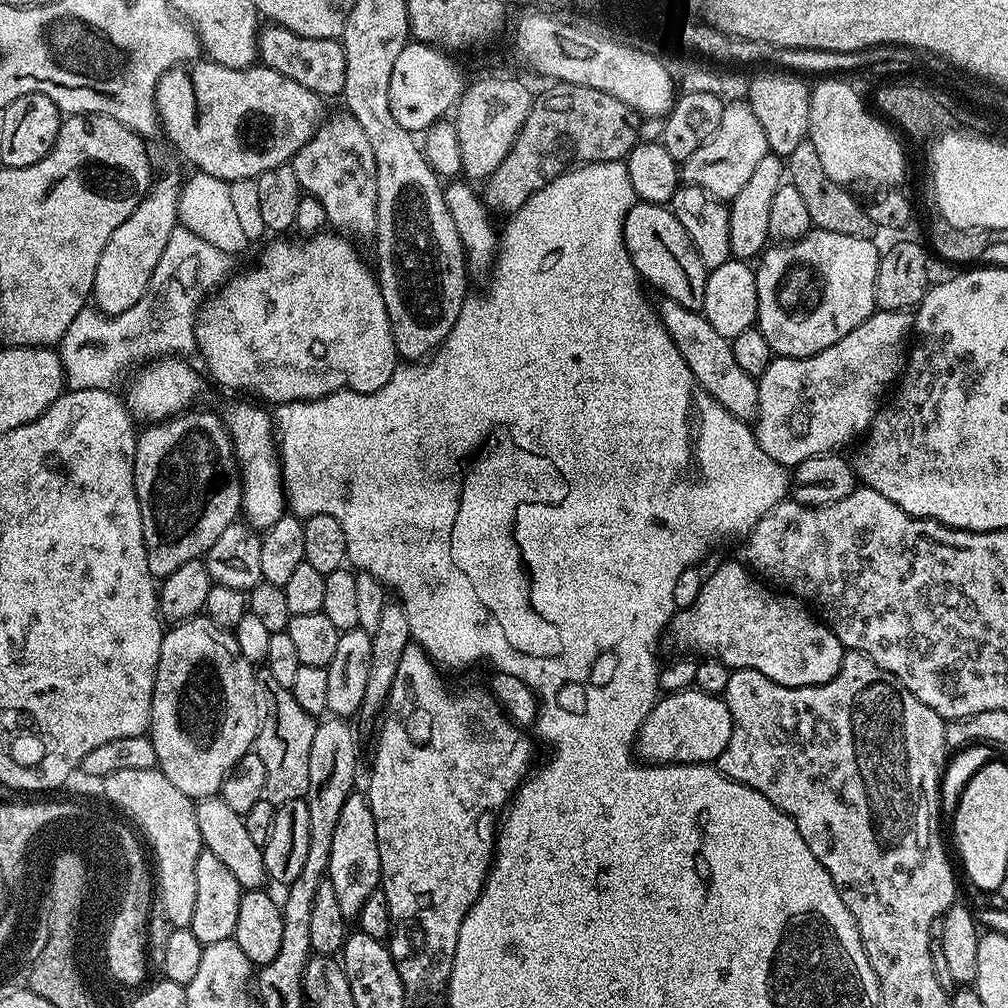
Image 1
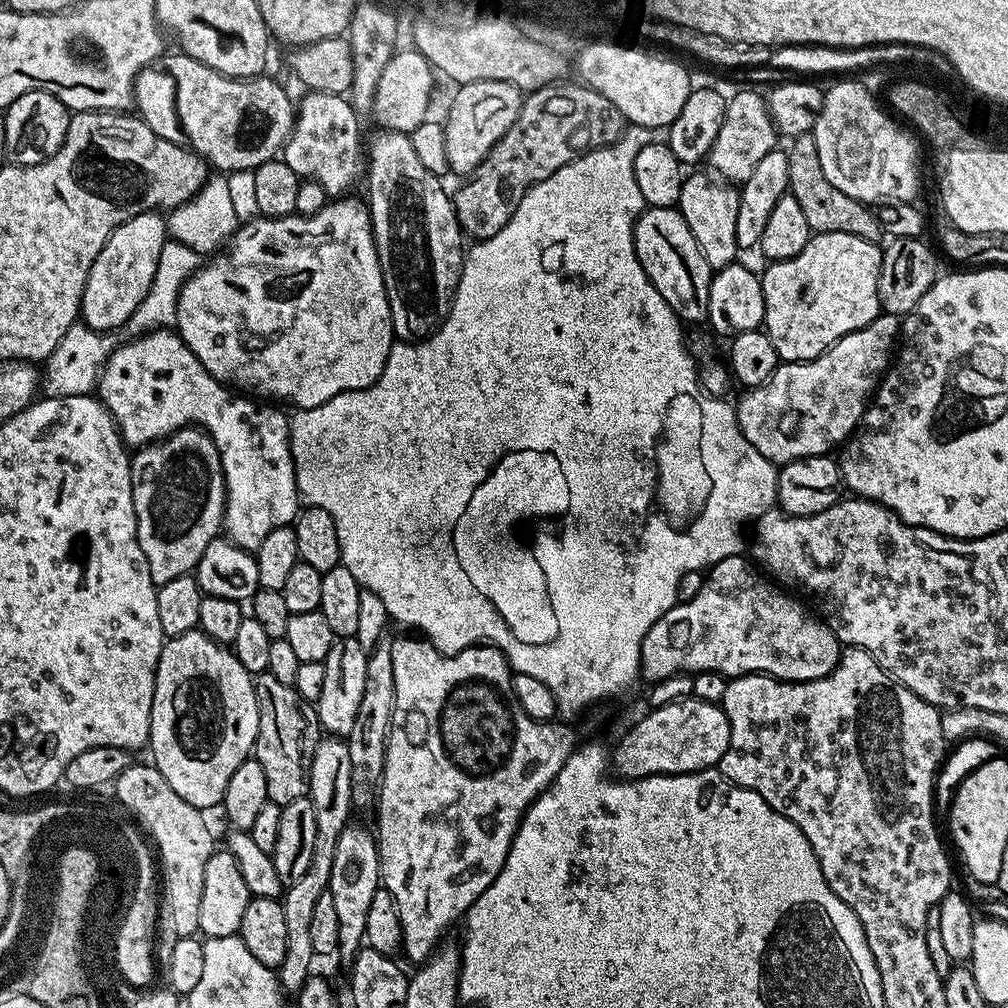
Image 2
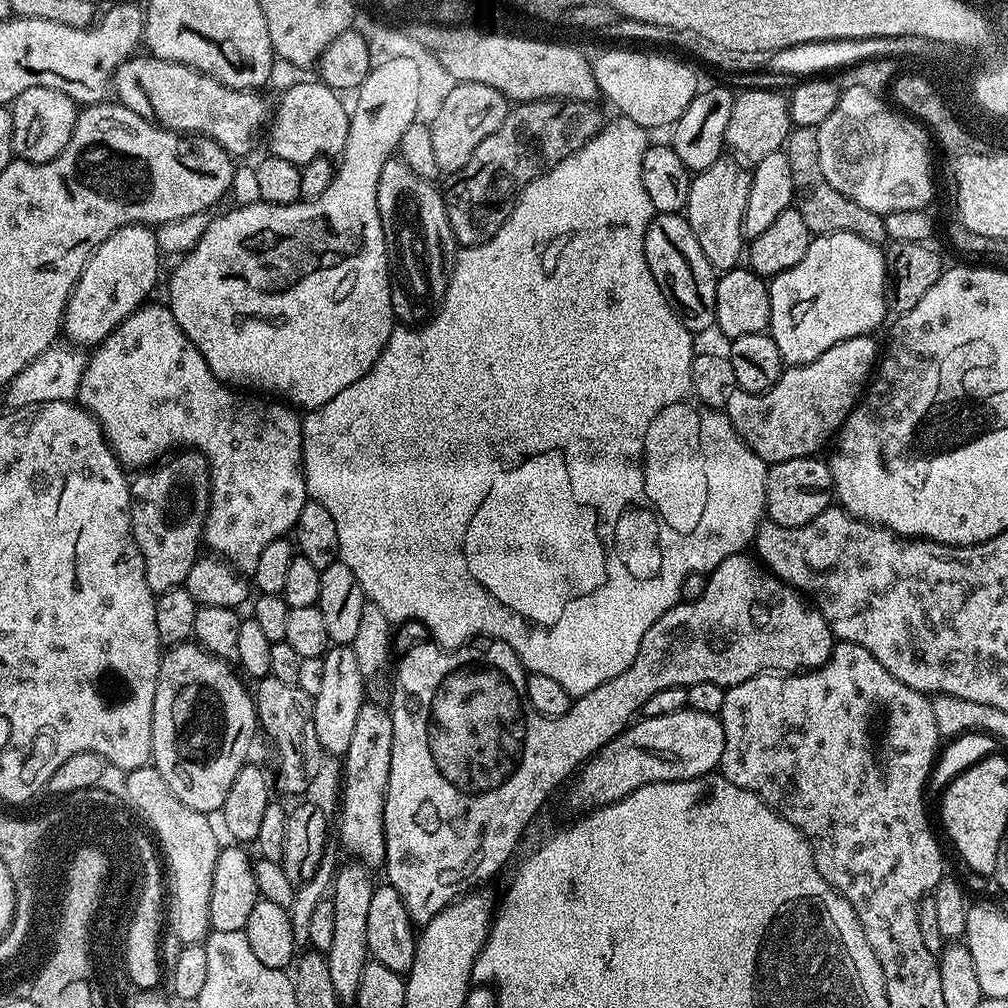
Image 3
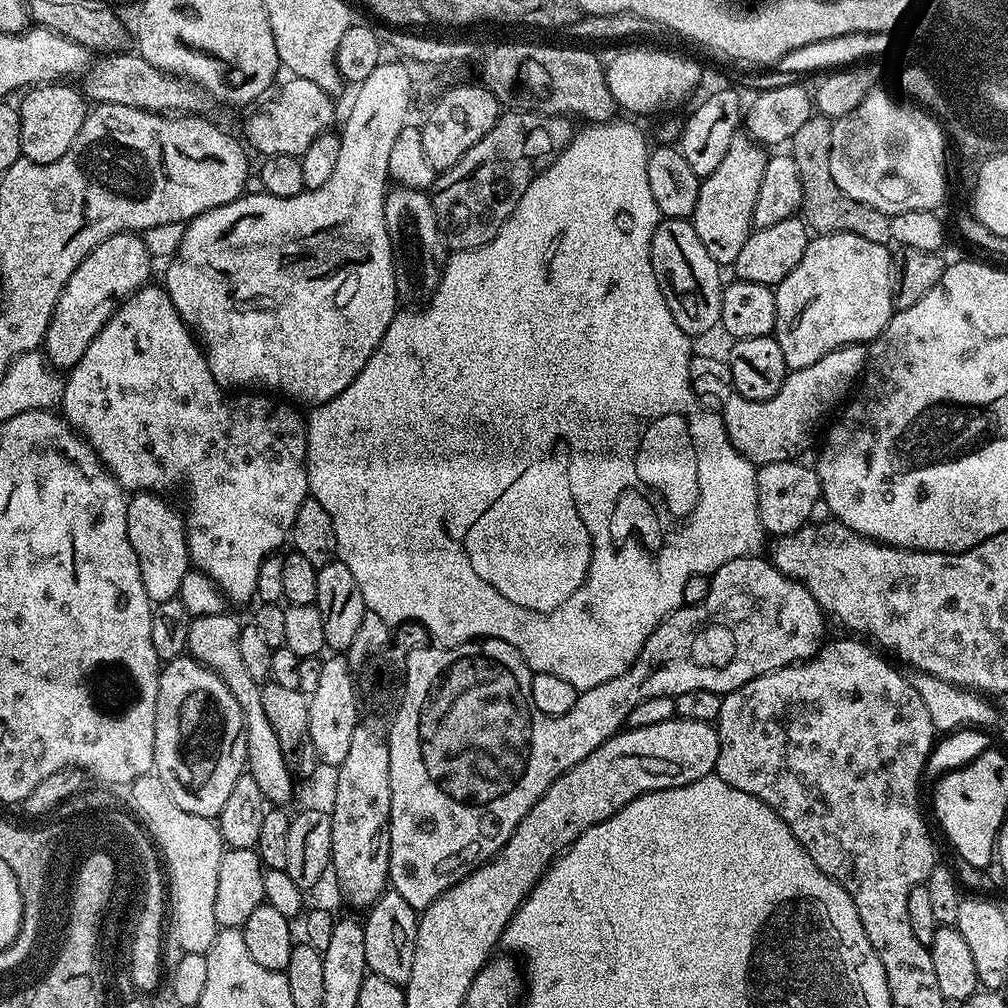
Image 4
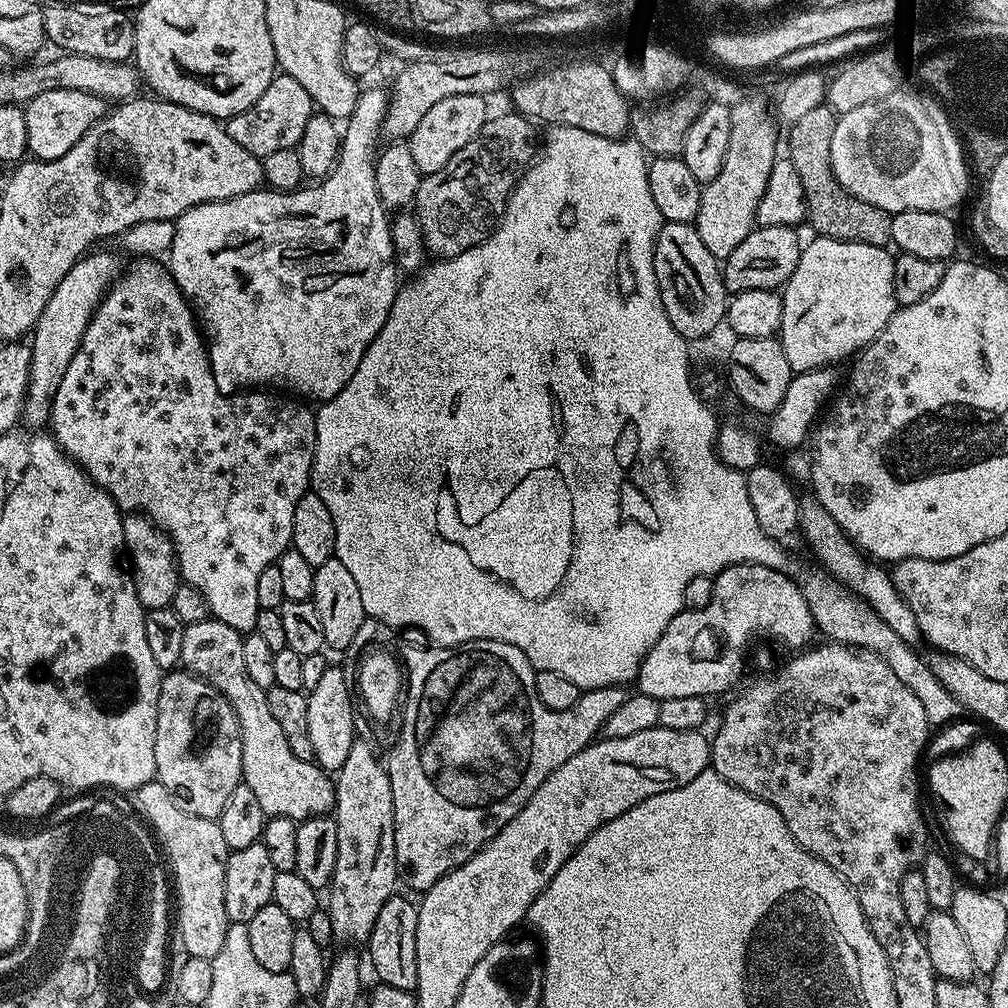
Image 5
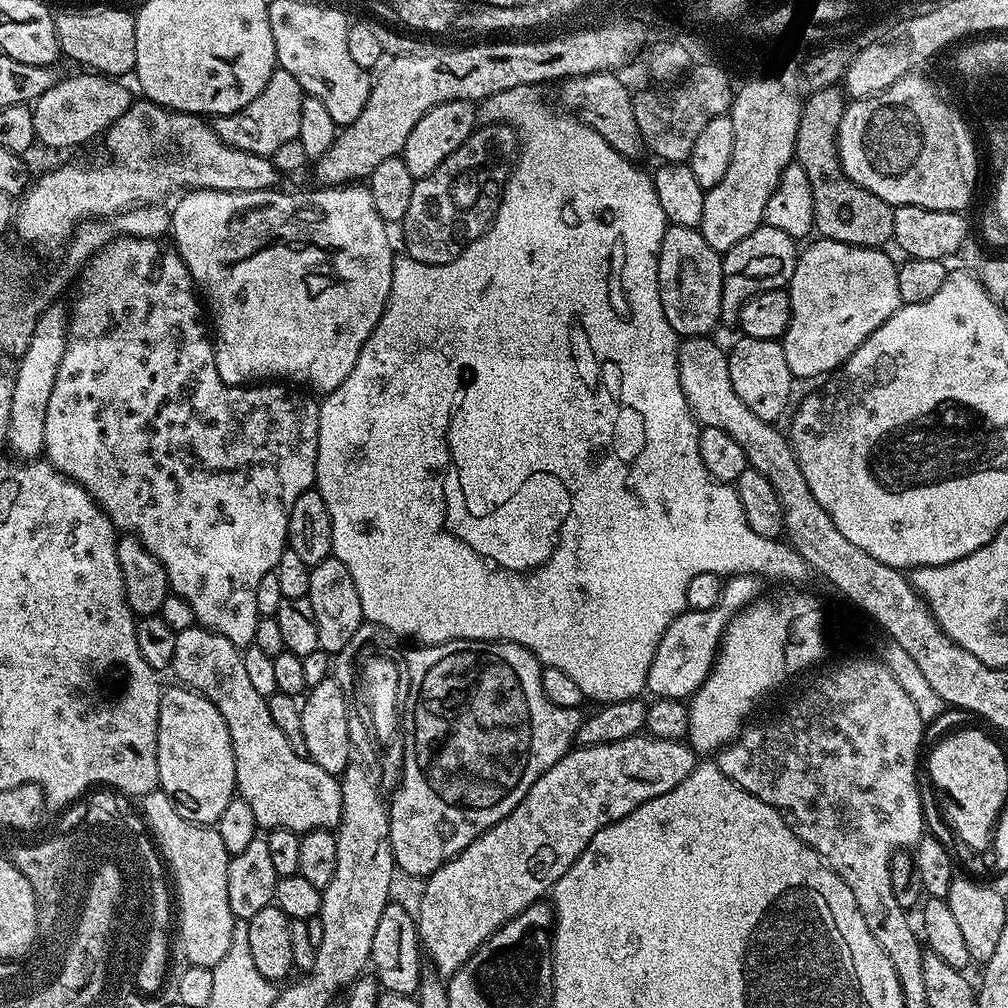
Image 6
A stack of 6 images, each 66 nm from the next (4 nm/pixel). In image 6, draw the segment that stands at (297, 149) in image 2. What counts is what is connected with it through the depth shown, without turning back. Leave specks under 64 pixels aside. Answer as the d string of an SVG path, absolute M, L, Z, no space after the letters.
M277 67L276 71L270 74L270 82L262 86L262 94L258 94L254 102L242 106L242 110L234 110L234 114L215 117L211 121L212 129L226 146L234 146L250 154L271 158L274 150L278 150L278 146L296 139L305 95L298 86L294 74Z

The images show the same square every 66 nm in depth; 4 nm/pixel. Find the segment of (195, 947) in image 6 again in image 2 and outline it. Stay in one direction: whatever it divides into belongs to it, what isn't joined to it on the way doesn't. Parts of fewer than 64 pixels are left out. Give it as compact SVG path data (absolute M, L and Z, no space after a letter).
M133 762L126 770L122 770L122 774L118 774L115 778L115 788L115 799L120 801L121 806L134 817L135 823L152 840L156 839L154 848L158 853L158 876L162 881L162 891L159 893L160 920L163 923L168 923L173 937L196 936L200 930L198 910L202 903L202 877L206 871L206 862L210 862L214 851L212 832L208 829L207 818L204 817L207 815L201 809L190 806L190 802L186 802L186 798L178 798L178 794L174 794L174 789L171 788L170 782L166 782L166 778L162 778L160 771L148 762L145 764Z

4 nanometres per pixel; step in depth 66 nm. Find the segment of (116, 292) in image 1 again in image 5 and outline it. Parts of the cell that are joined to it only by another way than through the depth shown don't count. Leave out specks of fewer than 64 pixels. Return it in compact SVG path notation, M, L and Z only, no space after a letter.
M89 251L81 256L74 266L70 266L66 278L62 278L54 294L50 294L46 310L42 310L35 328L30 333L32 357L28 375L28 395L24 398L22 413L23 423L29 429L43 429L51 421L52 399L58 390L58 382L62 382L66 366L70 366L70 358L78 354L82 334L86 334L86 326L92 321L96 307L103 300L105 292L116 283L116 277L122 271L122 263L120 264L114 253L96 251Z

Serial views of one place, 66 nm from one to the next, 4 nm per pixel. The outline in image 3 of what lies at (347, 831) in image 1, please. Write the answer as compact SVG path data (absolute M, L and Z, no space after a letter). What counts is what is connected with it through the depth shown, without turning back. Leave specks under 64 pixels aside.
M359 862L341 863L332 882L330 899L334 906L334 939L326 953L330 966L330 979L341 1002L355 1001L358 982L362 982L362 970L368 965L368 943L366 942L366 921L370 911L370 898L374 891L373 873Z

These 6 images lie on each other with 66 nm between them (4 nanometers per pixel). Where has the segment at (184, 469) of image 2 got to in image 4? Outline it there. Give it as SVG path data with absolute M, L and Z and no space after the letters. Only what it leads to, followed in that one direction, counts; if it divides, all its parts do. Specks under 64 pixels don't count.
M137 492L128 500L126 510L126 534L130 534L130 546L138 554L142 586L146 586L146 594L153 604L177 599L182 578L190 570L185 513L164 499L154 492Z

